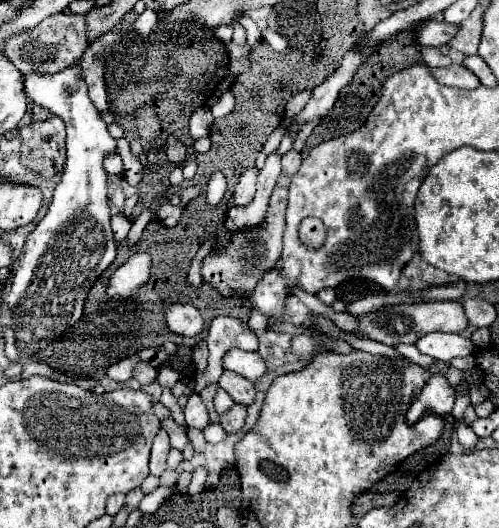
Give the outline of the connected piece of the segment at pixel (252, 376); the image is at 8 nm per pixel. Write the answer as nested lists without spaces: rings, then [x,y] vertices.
[[[230,349],[224,357],[224,369],[230,369],[252,383],[258,383],[260,377],[266,373],[264,359],[258,353],[248,353],[242,349]]]

